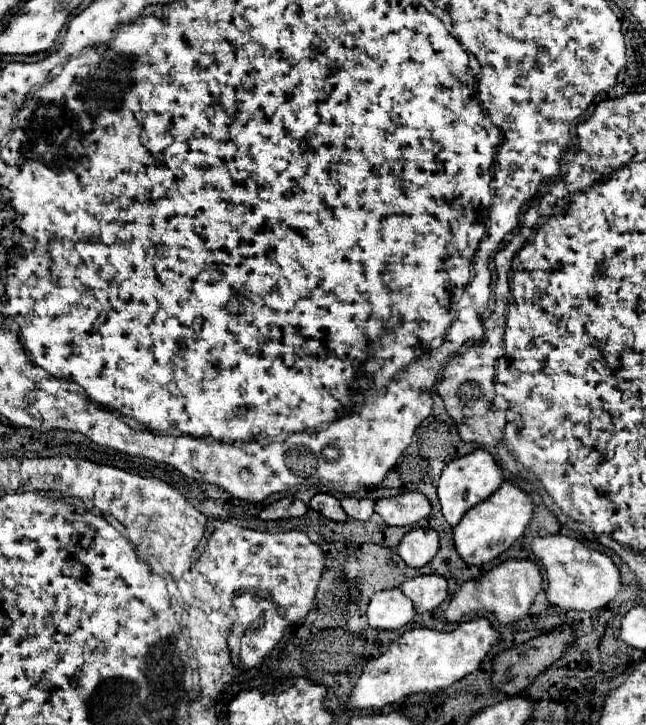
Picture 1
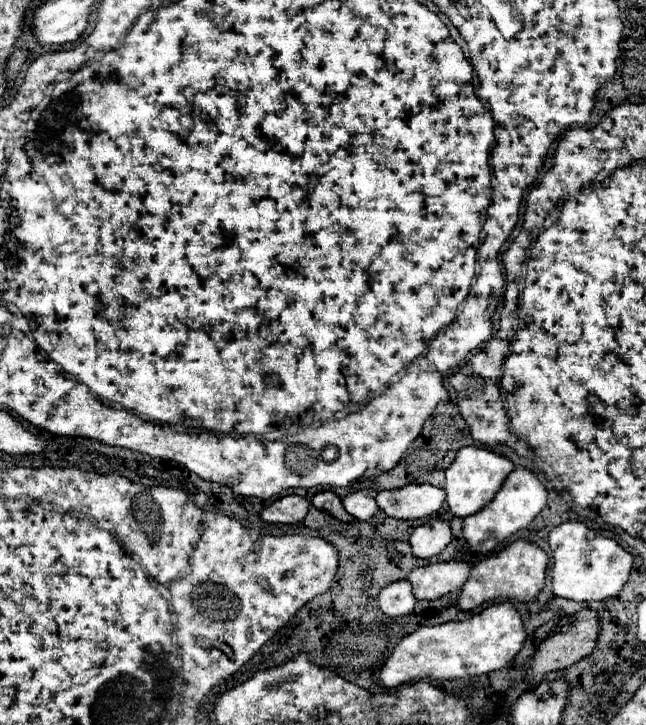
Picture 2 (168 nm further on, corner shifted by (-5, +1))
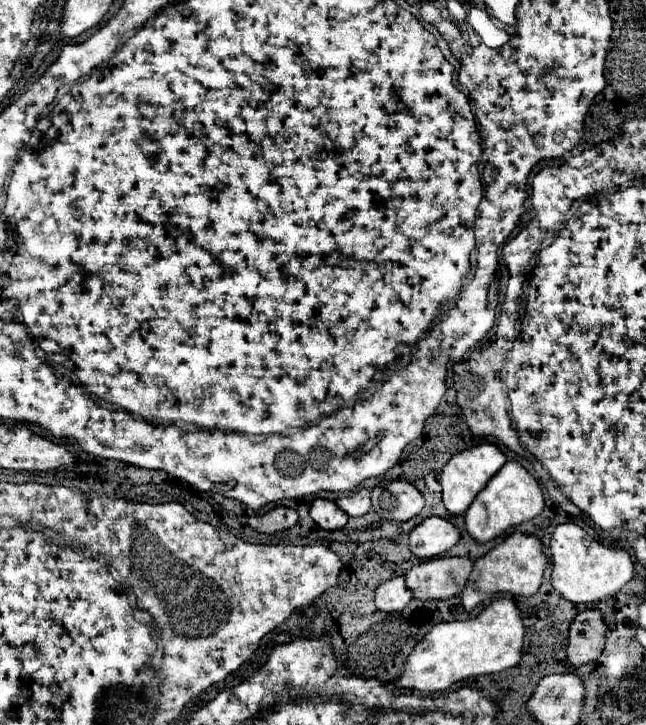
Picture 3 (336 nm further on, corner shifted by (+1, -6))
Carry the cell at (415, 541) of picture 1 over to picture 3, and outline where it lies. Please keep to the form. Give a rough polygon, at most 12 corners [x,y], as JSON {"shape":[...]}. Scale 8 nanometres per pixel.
{"shape":[[426,517],[410,531],[410,551],[434,559],[460,539],[442,517]]}

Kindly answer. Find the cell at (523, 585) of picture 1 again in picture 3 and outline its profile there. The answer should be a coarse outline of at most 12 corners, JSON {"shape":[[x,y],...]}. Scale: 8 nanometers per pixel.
{"shape":[[512,533],[474,563],[460,593],[472,611],[496,593],[532,597],[546,555]]}

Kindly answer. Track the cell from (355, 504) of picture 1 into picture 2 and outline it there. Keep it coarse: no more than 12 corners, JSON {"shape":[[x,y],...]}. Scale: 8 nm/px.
{"shape":[[358,490],[342,498],[356,520],[370,520],[378,512],[376,492]]}

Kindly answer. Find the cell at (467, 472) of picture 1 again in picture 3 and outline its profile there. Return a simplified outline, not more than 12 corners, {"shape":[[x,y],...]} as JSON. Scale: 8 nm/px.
{"shape":[[492,443],[456,453],[440,475],[450,515],[464,515],[502,469]]}

